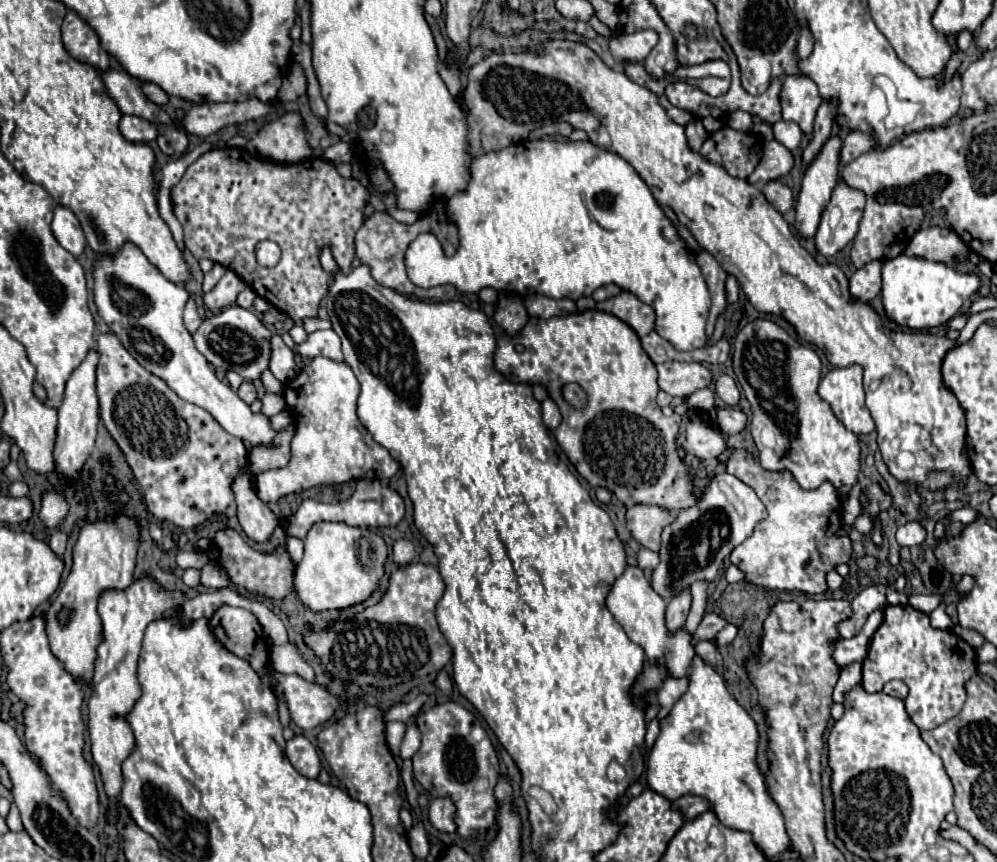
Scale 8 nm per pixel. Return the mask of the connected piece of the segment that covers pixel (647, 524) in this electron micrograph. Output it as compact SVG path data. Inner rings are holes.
M634 505L626 511L626 527L646 549L660 549L660 533L672 523L672 513L656 505Z

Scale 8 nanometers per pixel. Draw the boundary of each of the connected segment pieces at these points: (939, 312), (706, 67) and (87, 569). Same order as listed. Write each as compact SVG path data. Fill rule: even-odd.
M900 255L882 265L882 303L888 319L908 329L930 329L948 323L962 303L976 293L980 279L976 275L958 273L950 265L928 259Z
M707 61L700 64L704 73L716 73L718 79L722 79L722 83L731 84L731 71L729 65L726 65L724 61Z
M122 515L114 517L112 521L80 523L80 537L74 547L74 567L58 591L56 601L46 611L46 631L52 653L62 661L64 669L86 687L92 683L96 645L100 645L100 637L104 637L98 615L100 593L124 591L128 585L132 585L132 571L138 549L136 539L136 521Z

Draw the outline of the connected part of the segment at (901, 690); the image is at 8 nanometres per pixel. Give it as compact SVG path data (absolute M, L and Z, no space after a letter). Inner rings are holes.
M888 681L884 685L884 693L890 697L896 697L896 699L904 699L904 697L908 697L908 687L904 685L904 681Z

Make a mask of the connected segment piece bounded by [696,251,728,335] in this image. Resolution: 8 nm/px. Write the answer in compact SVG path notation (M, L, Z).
M702 251L700 255L696 255L696 261L698 261L698 265L702 267L702 273L704 273L704 277L706 277L706 283L708 283L710 295L712 295L710 319L708 319L708 327L706 327L706 333L712 335L714 325L716 325L716 319L718 319L718 317L724 313L724 309L726 309L726 289L724 289L724 283L726 283L728 273L718 265L718 261L716 261L708 251Z

